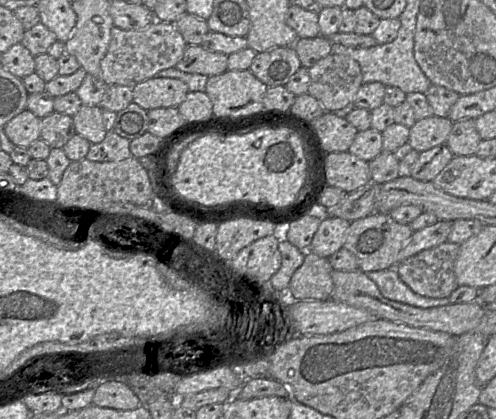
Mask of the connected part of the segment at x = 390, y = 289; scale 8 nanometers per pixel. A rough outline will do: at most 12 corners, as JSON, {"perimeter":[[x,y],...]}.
{"perimeter":[[396,268],[364,272],[390,300],[418,308],[450,304],[414,293]]}

